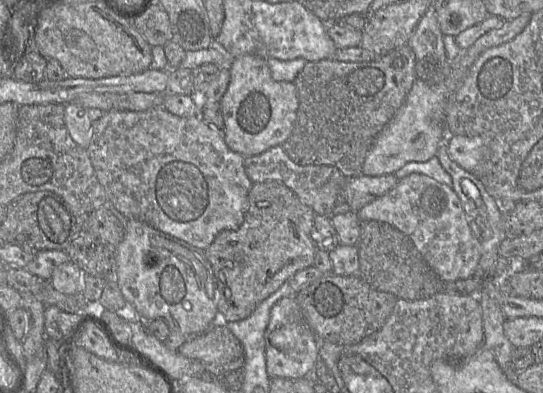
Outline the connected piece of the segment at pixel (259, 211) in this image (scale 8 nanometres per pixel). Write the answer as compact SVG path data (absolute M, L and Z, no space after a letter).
M279 181L253 183L244 221L237 230L221 231L205 249L218 285L219 320L239 321L300 270L314 265L319 249L311 237L316 213Z

